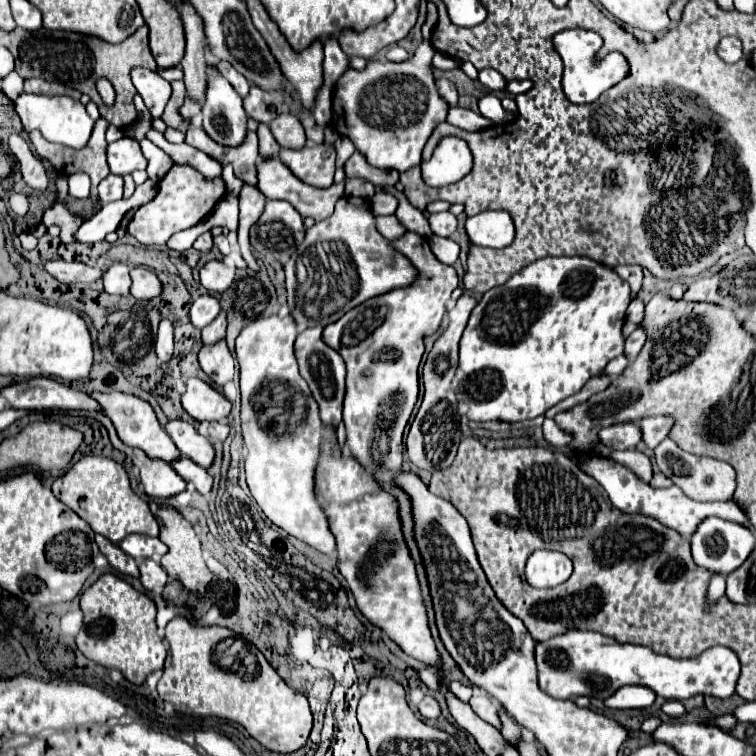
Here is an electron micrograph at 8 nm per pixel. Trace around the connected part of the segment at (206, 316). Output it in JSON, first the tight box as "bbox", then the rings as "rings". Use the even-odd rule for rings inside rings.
{"bbox":[190,295,220,329],"rings":[[[200,295],[192,307],[190,307],[190,321],[202,329],[206,327],[208,323],[212,323],[216,319],[216,315],[220,313],[220,303],[216,297],[212,295]]]}

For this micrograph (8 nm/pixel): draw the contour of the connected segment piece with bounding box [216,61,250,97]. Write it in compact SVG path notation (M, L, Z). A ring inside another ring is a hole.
M220 61L216 67L218 67L218 69L220 69L220 73L230 81L230 85L238 91L238 95L240 95L240 97L246 97L246 95L248 95L250 83L244 79L244 75L240 75L240 73L230 65L230 63L224 63L224 61Z

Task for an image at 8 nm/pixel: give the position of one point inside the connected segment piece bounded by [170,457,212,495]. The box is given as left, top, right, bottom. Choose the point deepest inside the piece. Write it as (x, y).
(184, 467)

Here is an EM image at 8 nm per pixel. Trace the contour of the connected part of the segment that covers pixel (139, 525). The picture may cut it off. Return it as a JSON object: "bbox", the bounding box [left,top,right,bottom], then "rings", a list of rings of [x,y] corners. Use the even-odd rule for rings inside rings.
{"bbox":[52,455,159,543],"rings":[[[86,455],[76,461],[62,477],[52,483],[54,495],[90,523],[94,533],[104,535],[112,543],[120,543],[130,533],[144,533],[150,537],[159,536],[158,521],[148,509],[148,503],[140,499],[132,489],[128,475],[120,463],[102,455]]]}

